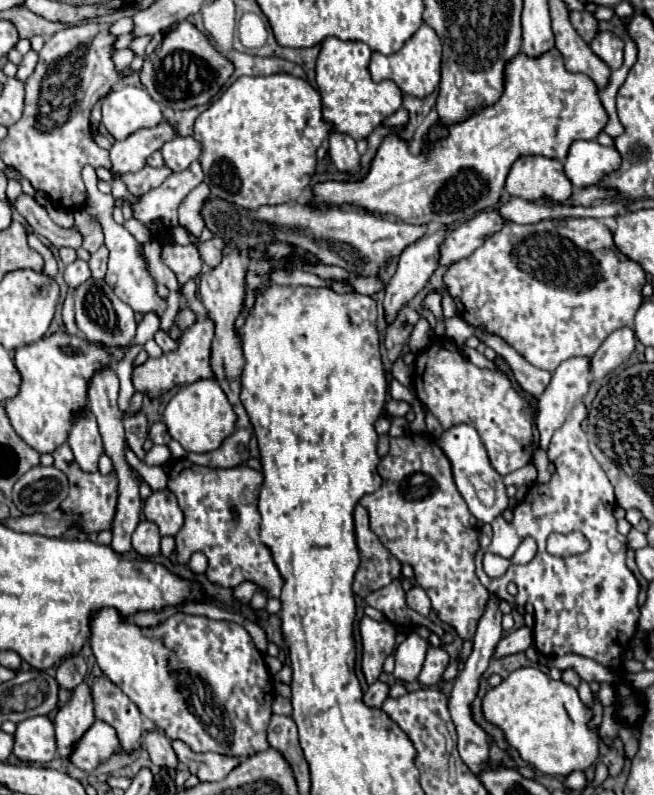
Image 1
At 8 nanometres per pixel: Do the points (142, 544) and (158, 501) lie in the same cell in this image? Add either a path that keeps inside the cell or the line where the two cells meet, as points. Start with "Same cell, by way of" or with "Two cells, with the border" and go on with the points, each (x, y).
Two cells, with the border (146, 519), (150, 520), (151, 522), (153, 522), (153, 524), (156, 524), (158, 526), (160, 535), (162, 537)

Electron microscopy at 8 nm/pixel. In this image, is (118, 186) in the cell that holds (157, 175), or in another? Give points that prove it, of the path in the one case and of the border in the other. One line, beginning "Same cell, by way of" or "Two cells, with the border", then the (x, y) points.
Two cells, with the border (120, 177), (122, 182), (124, 182), (124, 184), (127, 186), (128, 191), (131, 192), (133, 196), (139, 197)

